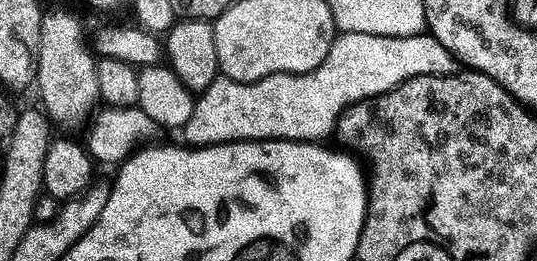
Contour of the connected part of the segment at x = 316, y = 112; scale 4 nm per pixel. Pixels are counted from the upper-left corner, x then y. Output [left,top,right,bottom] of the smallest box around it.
[182,32,458,148]

